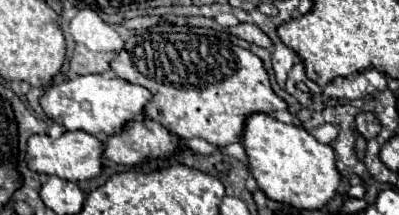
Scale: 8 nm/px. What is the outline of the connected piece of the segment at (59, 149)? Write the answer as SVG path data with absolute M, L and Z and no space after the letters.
M69 131L59 139L51 139L49 135L33 135L27 143L27 165L37 173L57 175L67 181L87 181L101 175L103 149L103 141L85 131Z

